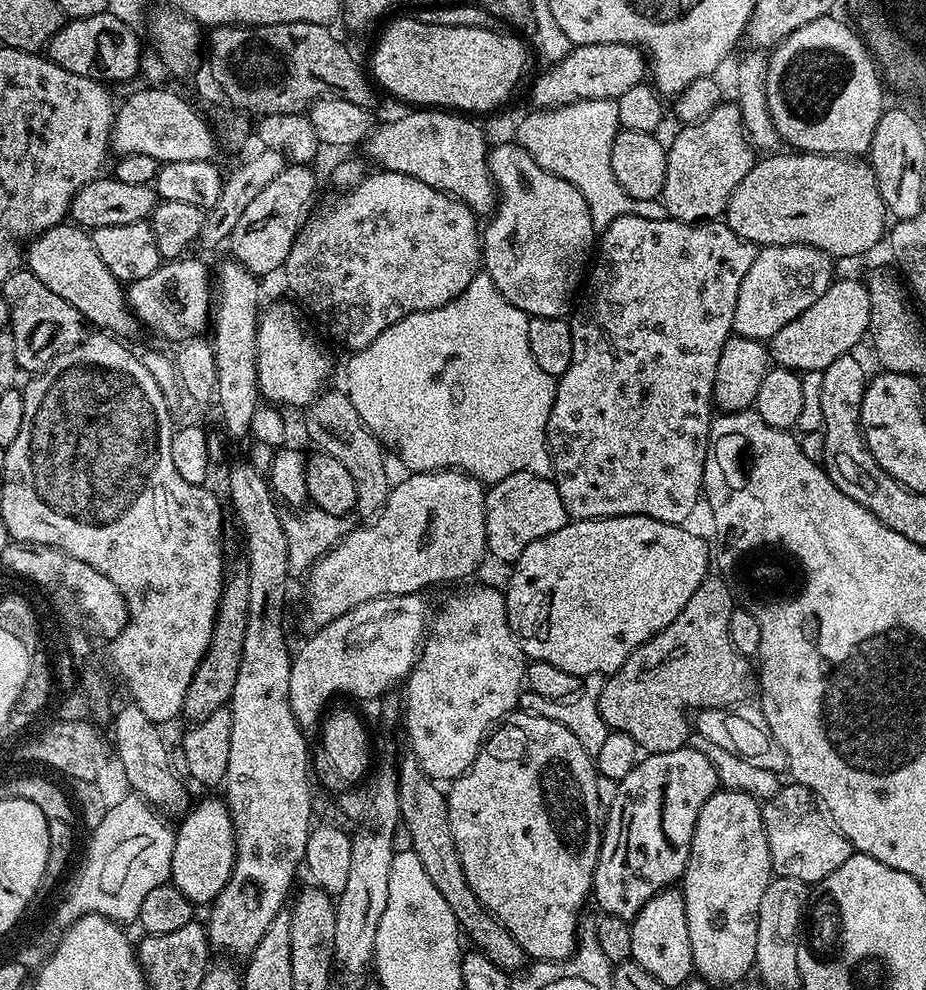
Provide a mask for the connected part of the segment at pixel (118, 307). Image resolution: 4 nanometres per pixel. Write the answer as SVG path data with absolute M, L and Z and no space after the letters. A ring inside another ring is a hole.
M61 222L47 228L39 236L31 237L26 248L26 268L36 275L42 286L50 286L50 290L54 290L58 298L70 302L70 306L74 306L74 310L78 310L89 325L97 324L100 327L97 329L107 330L120 338L128 338L124 336L135 334L138 319L129 307L125 285L108 269L106 262L98 258L98 250L94 250L92 237L85 229L72 222Z

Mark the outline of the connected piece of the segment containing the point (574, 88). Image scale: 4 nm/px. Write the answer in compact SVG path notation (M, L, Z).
M577 44L573 47L572 51L566 54L565 57L557 59L555 63L552 65L553 68L548 68L544 73L541 74L540 77L537 78L536 81L532 84L532 100L537 109L545 110L545 109L553 109L560 108L566 104L576 103L579 100L586 99L610 99L617 100L619 96L622 94L626 94L626 90L630 90L630 86L638 86L642 83L646 76L646 56L643 51L635 44Z

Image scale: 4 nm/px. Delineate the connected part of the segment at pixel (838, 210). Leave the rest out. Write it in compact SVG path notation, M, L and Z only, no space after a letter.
M777 151L765 155L768 156L765 160L764 157L757 159L750 174L738 182L726 209L726 223L734 234L757 246L805 244L827 252L833 258L860 256L870 251L883 236L885 239L884 199L880 197L876 175L867 159L853 158L848 154L827 156L821 152L784 151L788 152Z

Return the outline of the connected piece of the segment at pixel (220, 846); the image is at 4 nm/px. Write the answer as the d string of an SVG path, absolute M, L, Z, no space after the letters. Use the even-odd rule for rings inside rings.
M223 799L200 800L189 807L186 819L189 824L185 826L184 832L176 832L170 862L170 883L193 906L208 906L226 886L236 861L236 830L232 826L232 813ZM216 824L220 824L220 828Z

